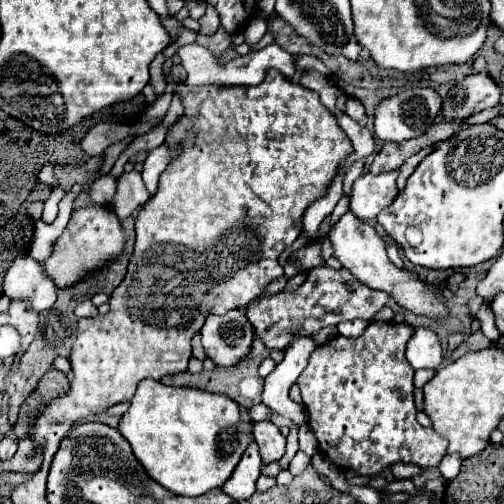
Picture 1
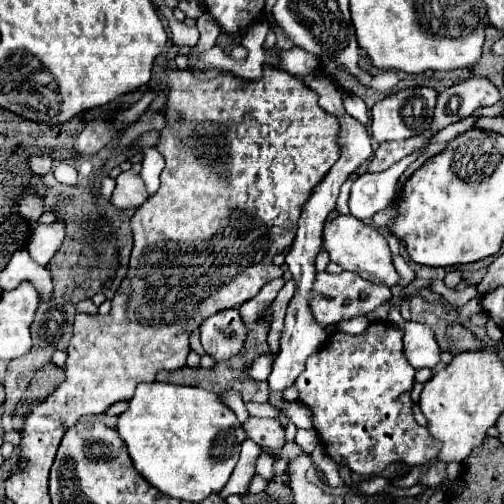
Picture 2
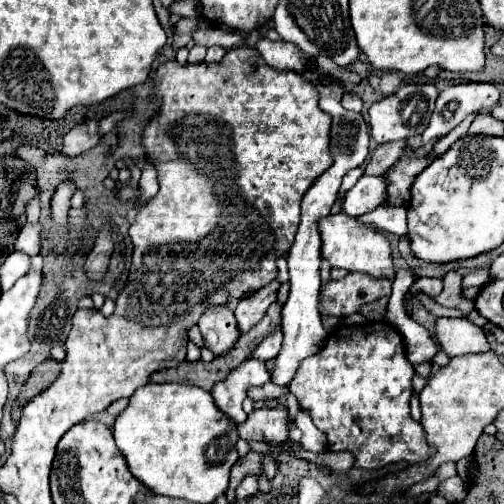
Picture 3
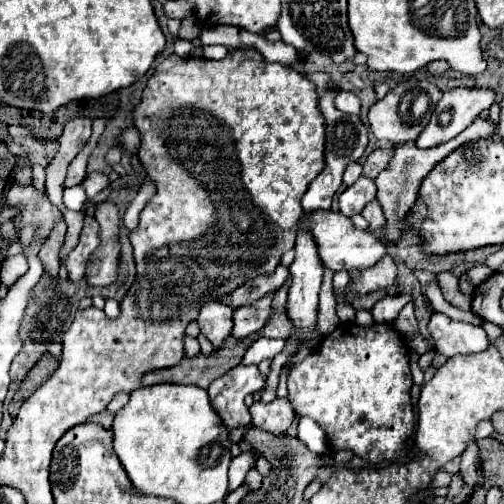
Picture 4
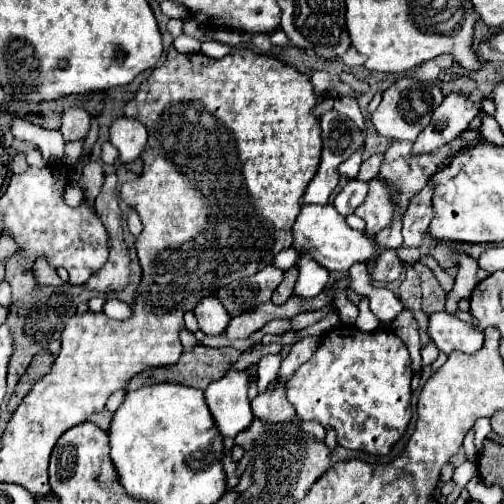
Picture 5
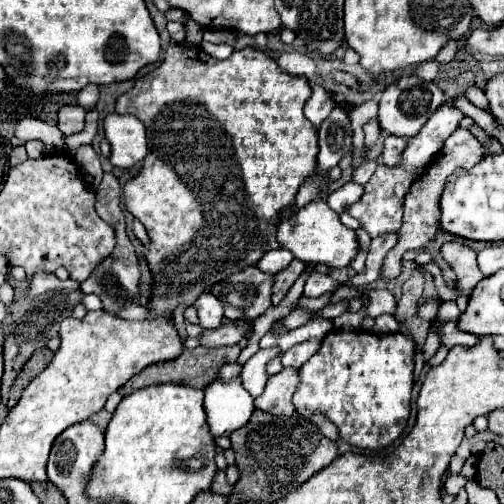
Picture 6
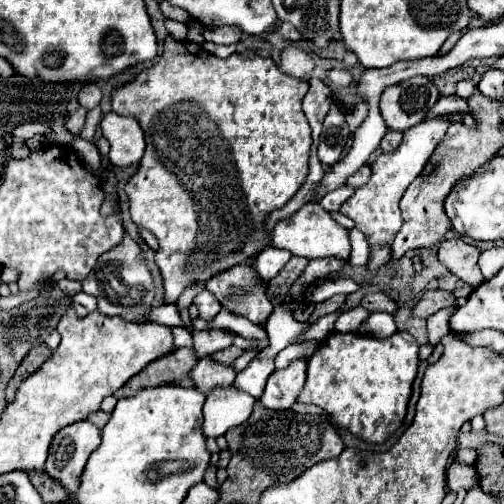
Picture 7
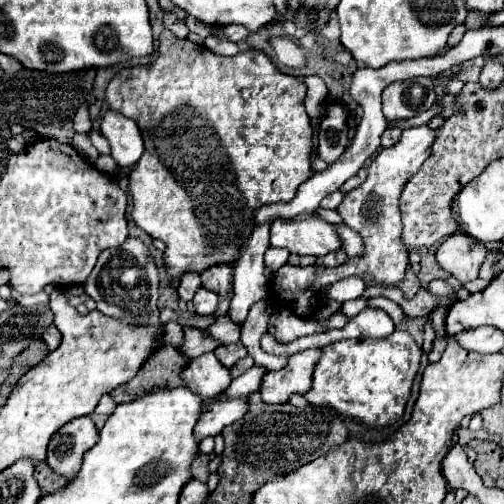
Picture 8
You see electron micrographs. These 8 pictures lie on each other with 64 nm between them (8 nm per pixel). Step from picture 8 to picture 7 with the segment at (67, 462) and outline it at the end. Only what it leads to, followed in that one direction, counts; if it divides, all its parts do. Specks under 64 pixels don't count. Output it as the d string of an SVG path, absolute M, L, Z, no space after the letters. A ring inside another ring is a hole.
M90 420L74 422L62 428L50 446L46 472L62 482L68 494L76 492L80 484L80 474L92 450L100 444L100 430Z

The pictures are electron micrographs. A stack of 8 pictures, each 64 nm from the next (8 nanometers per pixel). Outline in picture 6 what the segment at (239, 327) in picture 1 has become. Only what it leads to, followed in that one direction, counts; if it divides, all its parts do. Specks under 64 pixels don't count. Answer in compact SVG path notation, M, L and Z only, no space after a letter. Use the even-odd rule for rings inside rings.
M210 292L200 294L196 298L194 306L198 310L198 320L200 320L202 328L218 328L220 326L220 320L224 318L224 308L214 294L210 294Z

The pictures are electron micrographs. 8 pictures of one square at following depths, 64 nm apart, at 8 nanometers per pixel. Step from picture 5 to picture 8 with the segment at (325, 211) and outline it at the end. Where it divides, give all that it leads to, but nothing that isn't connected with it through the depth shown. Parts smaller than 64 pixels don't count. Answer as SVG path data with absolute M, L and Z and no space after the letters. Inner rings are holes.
M316 214L296 216L296 220L274 220L270 224L270 246L286 248L300 256L326 256L340 250L340 240L332 224Z

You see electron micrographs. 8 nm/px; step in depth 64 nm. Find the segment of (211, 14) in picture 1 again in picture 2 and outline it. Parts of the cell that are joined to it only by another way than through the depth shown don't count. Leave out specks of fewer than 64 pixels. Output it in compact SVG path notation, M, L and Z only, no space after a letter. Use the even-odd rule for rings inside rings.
M200 16L196 20L196 28L200 30L200 40L196 44L196 52L202 54L206 50L210 50L220 34L220 26L216 24L216 20L212 20L210 16Z

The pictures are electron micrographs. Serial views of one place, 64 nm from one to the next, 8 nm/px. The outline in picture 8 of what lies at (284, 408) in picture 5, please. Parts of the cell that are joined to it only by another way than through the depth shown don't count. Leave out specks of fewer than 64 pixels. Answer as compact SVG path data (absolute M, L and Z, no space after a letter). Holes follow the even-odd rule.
M312 348L288 358L282 370L268 370L260 382L262 400L268 404L288 402L290 394L306 394L312 388L312 376L322 350Z

